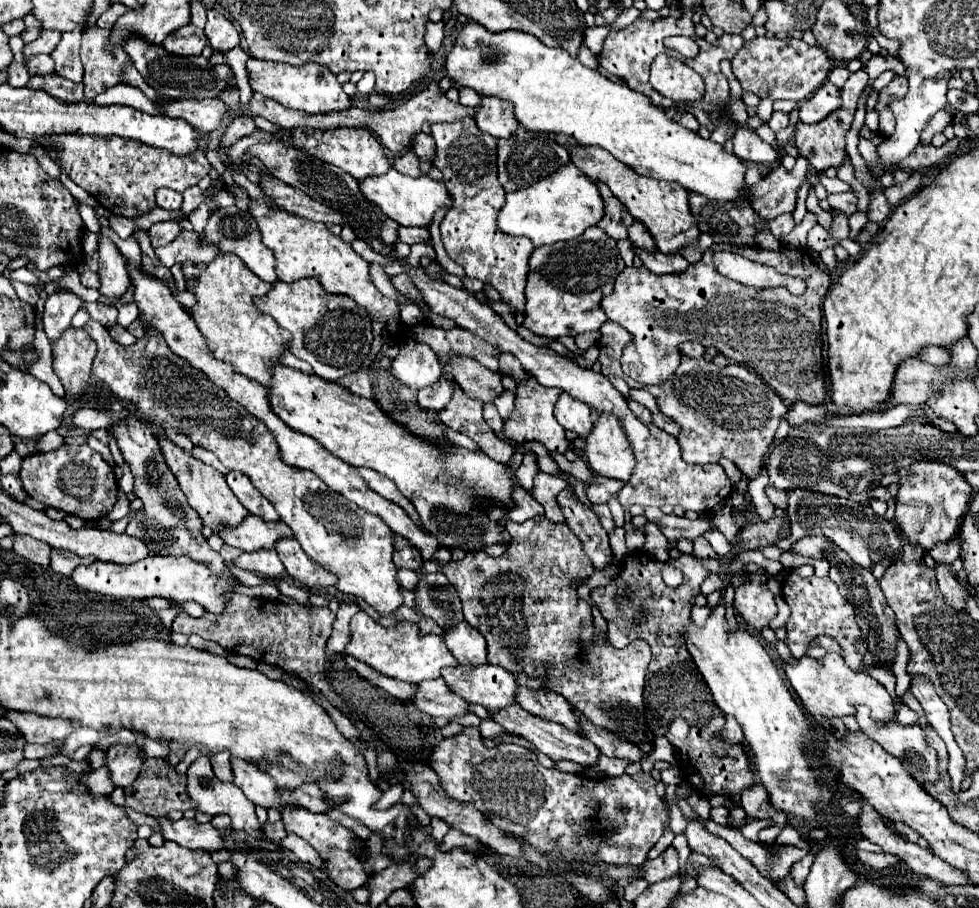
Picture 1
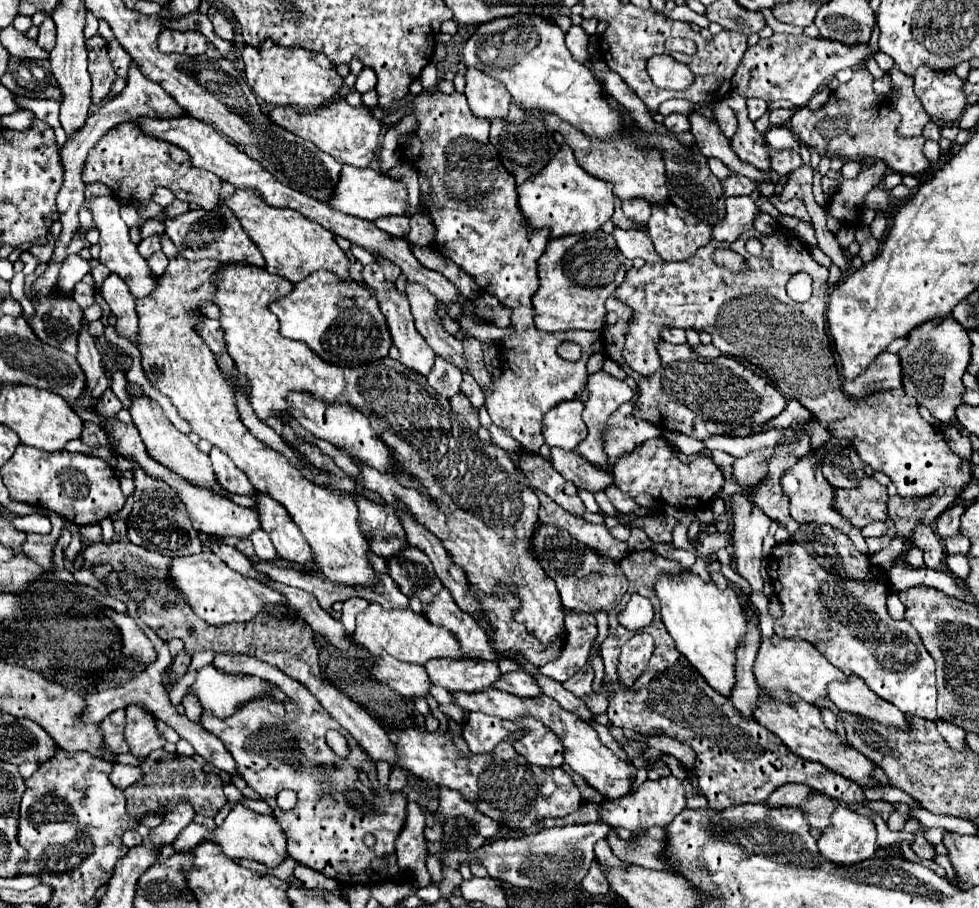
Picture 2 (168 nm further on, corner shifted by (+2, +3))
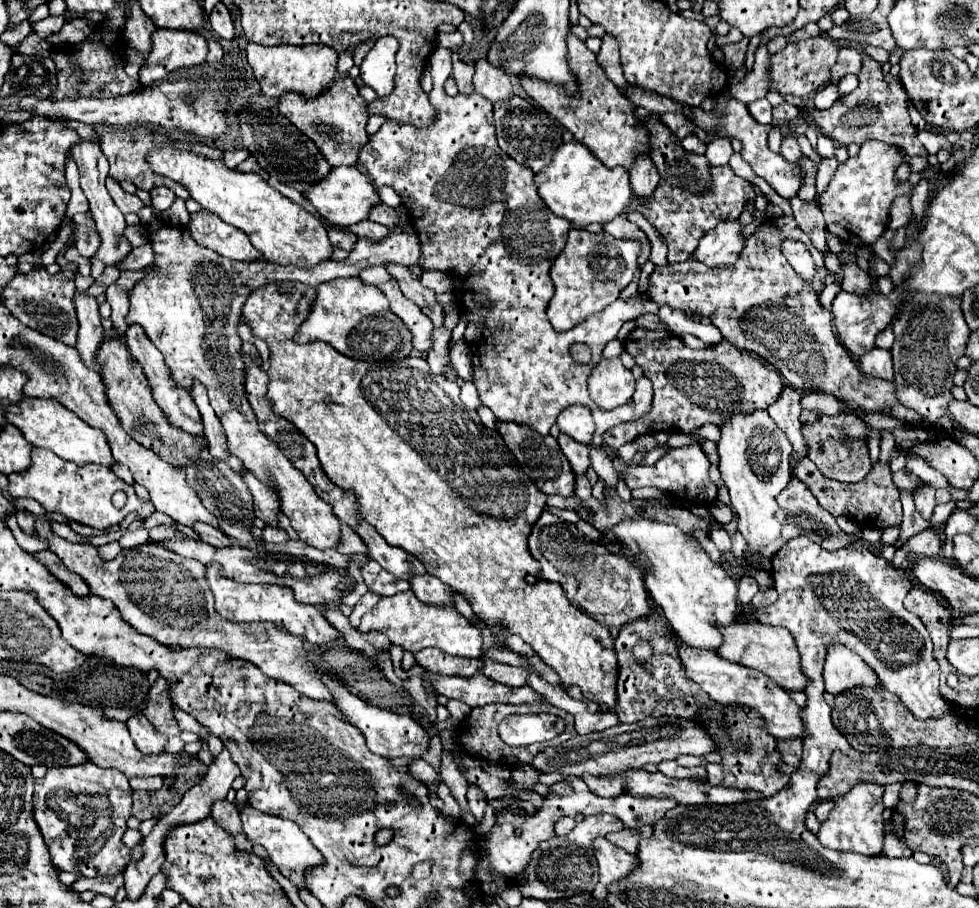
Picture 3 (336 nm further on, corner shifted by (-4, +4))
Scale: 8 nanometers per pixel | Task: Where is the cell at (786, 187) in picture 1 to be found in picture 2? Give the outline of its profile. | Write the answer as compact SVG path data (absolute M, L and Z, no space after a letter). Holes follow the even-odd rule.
M750 197L726 199L726 213L722 221L714 227L712 239L718 243L736 241L742 235L742 231L748 231L754 227L756 213L758 213L758 207Z

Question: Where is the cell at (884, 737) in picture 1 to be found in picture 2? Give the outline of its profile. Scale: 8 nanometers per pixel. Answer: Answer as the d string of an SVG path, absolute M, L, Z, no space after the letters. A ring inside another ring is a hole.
M844 669L842 673L848 677L848 681L834 681L826 687L828 699L838 709L844 709L868 719L878 719L880 723L886 723L886 725L898 725L902 729L908 725L902 711L898 711L892 703L886 703L884 699L880 699L858 675L854 675L848 669Z

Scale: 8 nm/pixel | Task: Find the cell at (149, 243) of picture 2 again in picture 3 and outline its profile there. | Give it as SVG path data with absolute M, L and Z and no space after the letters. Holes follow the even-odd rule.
M144 244L144 246L138 246L130 252L130 256L120 262L120 270L138 270L138 268L144 268L148 264L154 262L154 250L152 250L152 244Z

